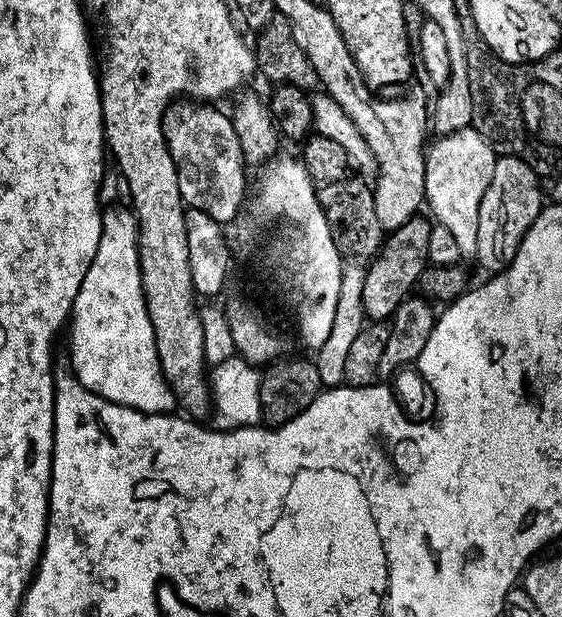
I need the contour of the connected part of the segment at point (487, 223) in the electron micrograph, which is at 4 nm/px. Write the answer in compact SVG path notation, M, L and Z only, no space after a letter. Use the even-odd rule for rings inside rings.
M501 156L495 164L495 172L491 176L491 184L483 192L483 200L479 204L479 244L477 245L476 261L481 261L481 266L488 272L500 272L511 264L517 255L519 244L525 233L531 228L533 221L539 216L543 205L541 199L542 179L537 176L528 161L521 156Z

